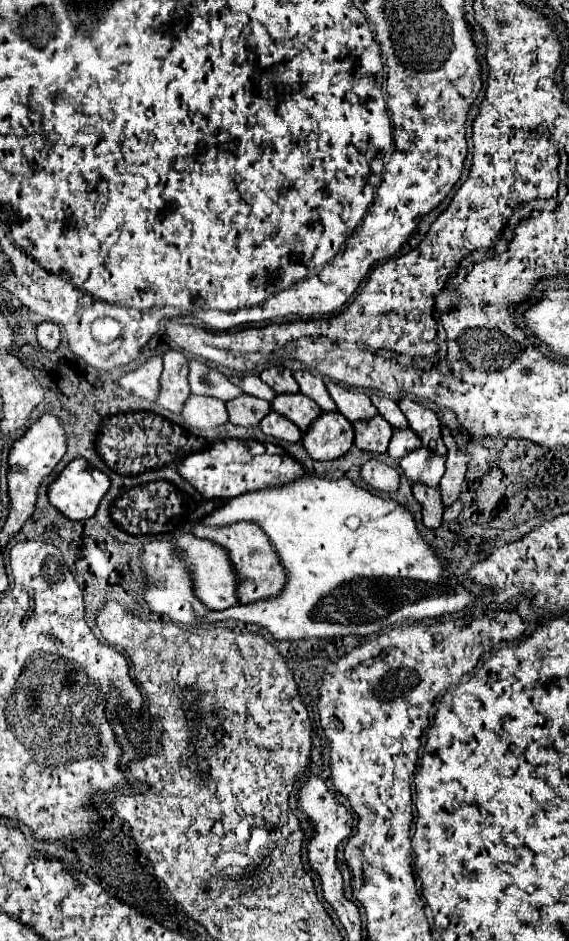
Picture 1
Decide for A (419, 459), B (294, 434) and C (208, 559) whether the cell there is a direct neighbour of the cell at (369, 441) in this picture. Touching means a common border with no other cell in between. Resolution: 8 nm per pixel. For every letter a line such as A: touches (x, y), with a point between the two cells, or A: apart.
A: apart
B: apart
C: apart

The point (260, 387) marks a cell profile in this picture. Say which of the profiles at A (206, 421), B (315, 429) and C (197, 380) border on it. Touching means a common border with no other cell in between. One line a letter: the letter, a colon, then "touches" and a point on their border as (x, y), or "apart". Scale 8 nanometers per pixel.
A: apart
B: apart
C: touches (235, 384)

